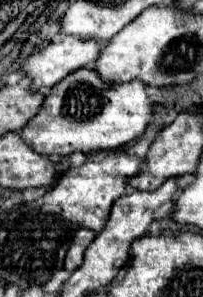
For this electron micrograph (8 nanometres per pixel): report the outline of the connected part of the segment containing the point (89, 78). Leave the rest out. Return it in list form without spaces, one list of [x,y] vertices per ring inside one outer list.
[[[81,68],[45,94],[43,108],[21,128],[19,136],[41,156],[69,156],[77,150],[85,154],[115,150],[145,132],[151,120],[151,106],[145,86],[139,80],[105,84],[93,70]]]

